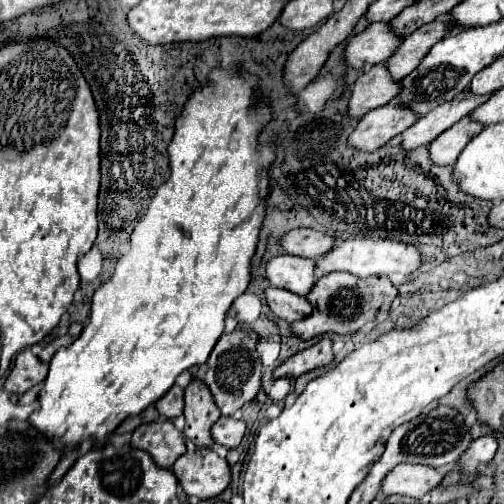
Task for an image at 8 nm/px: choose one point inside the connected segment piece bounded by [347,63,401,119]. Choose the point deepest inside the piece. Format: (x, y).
(376, 87)

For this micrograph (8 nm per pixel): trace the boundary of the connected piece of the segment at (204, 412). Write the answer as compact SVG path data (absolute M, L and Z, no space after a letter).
M191 379L185 389L185 437L197 447L211 447L211 427L219 419L219 409L211 391L199 379Z

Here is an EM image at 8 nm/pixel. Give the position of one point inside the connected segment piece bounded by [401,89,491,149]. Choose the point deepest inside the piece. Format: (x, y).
(428, 128)

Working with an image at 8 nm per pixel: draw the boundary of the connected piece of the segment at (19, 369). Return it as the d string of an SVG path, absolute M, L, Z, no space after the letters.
M29 349L21 351L15 359L15 365L3 385L9 393L25 393L35 385L41 385L49 371L49 363L39 361Z

